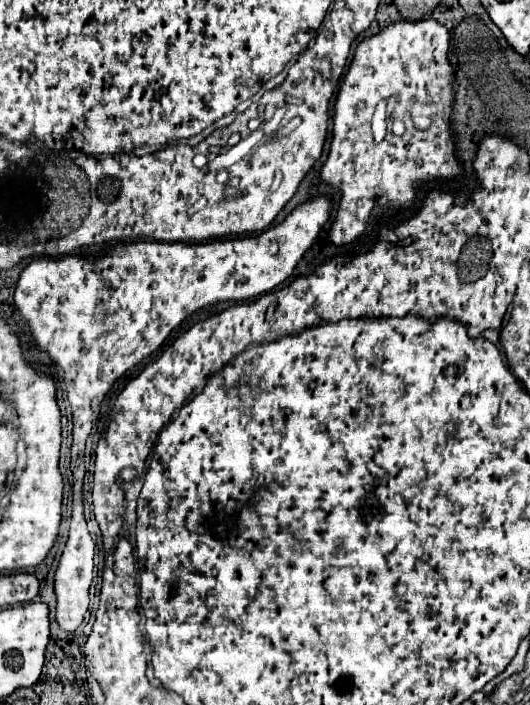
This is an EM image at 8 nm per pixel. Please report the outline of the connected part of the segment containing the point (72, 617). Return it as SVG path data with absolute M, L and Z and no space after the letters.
M81 464L74 470L76 481L73 487L70 534L68 534L68 542L66 542L66 548L64 548L62 556L60 556L56 576L54 576L54 588L56 588L56 600L58 600L56 622L66 632L74 632L82 624L84 616L87 616L87 612L90 610L89 589L94 578L95 557L98 550L88 528L86 528L86 520L84 520L83 475L85 475L85 466Z

